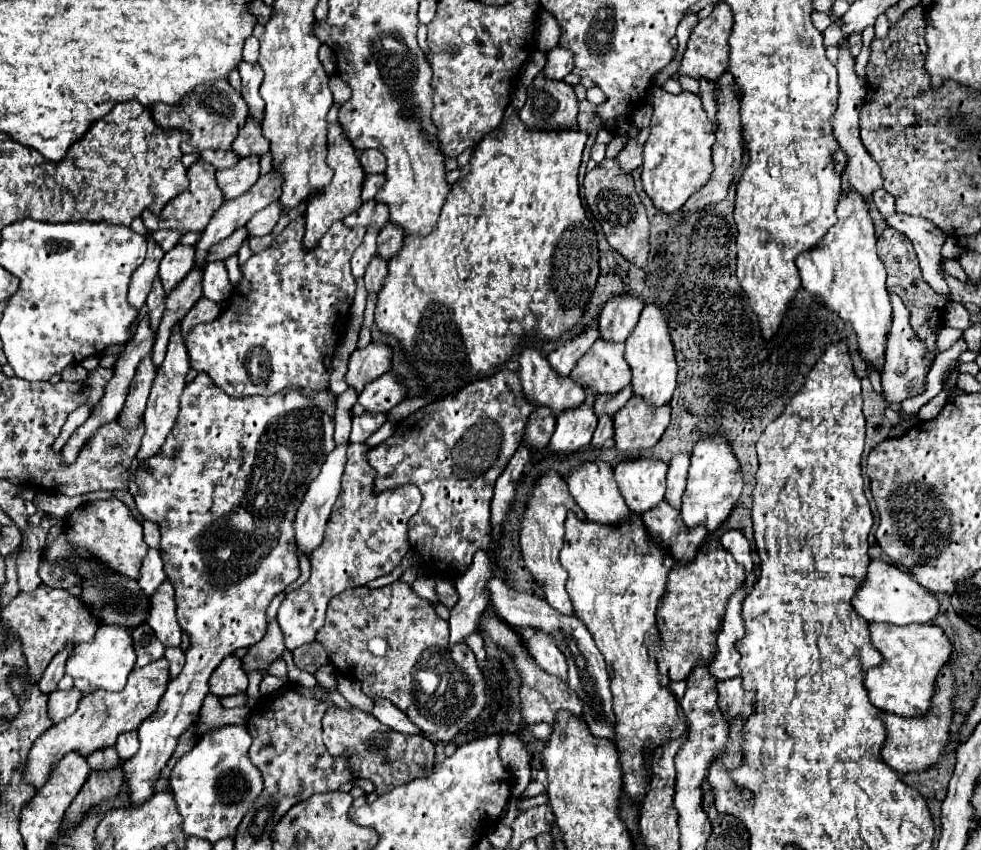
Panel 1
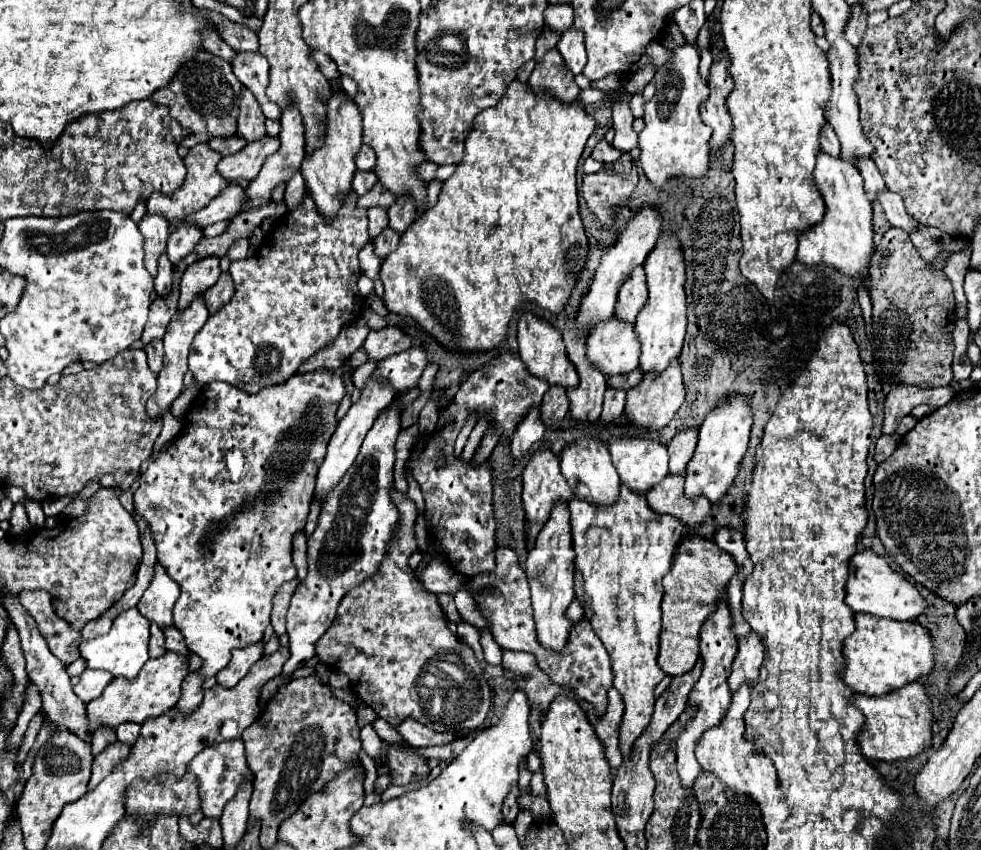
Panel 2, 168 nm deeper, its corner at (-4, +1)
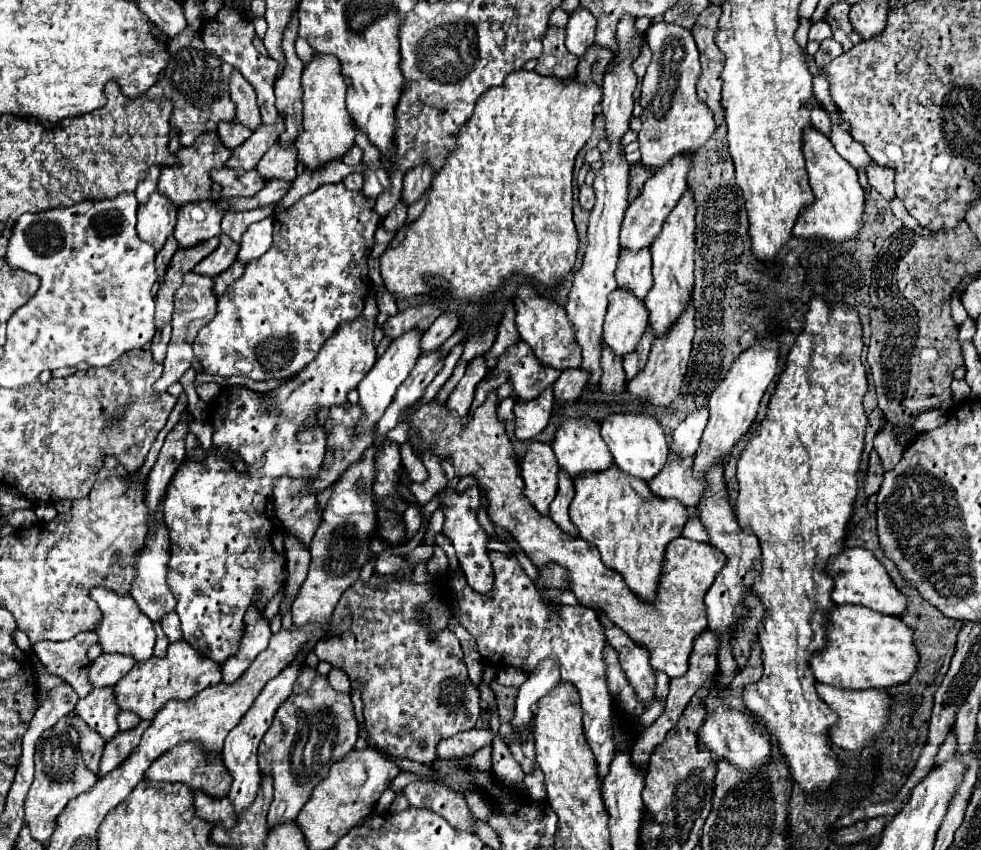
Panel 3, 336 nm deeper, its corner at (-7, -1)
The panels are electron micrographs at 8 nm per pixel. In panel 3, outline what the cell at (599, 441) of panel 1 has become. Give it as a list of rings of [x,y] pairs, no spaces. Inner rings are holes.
[[[601,340],[601,368],[603,368],[601,390],[607,392],[607,394],[623,392],[625,372],[623,372],[623,366],[621,366],[621,358],[617,358],[617,354],[613,354],[609,350],[609,346],[605,346],[603,340]]]

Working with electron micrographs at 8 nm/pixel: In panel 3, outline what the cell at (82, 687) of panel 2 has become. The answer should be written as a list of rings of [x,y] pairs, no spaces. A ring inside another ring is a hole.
[[[101,654],[89,670],[89,680],[95,688],[115,686],[131,668],[135,666],[133,658],[125,658],[123,654]]]

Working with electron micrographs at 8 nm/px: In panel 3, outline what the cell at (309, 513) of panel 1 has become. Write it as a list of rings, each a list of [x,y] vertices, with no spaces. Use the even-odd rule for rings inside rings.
[[[411,330],[401,334],[401,338],[395,338],[389,348],[385,350],[383,356],[377,358],[375,366],[371,368],[371,372],[363,378],[363,382],[359,382],[357,392],[359,392],[359,404],[365,410],[365,418],[359,422],[357,430],[365,430],[373,424],[377,424],[377,418],[381,418],[381,414],[385,412],[385,406],[389,406],[389,402],[393,402],[393,394],[397,392],[397,386],[409,376],[409,372],[413,370],[419,354],[421,354],[421,334],[419,330]]]

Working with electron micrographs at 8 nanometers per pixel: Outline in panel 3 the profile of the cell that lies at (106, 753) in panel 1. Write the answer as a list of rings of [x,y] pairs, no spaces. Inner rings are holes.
[[[95,688],[87,698],[81,698],[75,712],[95,728],[105,740],[113,738],[117,728],[117,704],[113,702],[113,688]]]

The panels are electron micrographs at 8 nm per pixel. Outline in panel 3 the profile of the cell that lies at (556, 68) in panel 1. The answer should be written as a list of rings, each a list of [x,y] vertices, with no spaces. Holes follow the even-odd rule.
[[[579,6],[577,10],[573,10],[569,14],[569,22],[567,22],[565,30],[567,30],[565,46],[569,46],[571,54],[575,54],[577,58],[583,58],[583,54],[587,52],[587,48],[591,46],[591,42],[595,38],[593,14],[589,14],[589,10]]]

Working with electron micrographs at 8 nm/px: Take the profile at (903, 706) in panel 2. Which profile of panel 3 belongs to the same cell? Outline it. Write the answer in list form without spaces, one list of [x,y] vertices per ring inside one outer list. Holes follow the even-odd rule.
[[[817,682],[817,694],[819,698],[839,716],[835,726],[827,730],[829,740],[843,750],[861,750],[873,742],[873,736],[885,730],[885,724],[889,720],[889,710],[893,708],[893,702],[883,690],[841,690],[833,686],[825,686]]]

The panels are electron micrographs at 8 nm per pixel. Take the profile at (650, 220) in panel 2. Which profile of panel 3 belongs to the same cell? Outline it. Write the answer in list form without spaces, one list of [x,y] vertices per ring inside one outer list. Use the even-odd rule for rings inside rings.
[[[679,154],[673,162],[667,162],[661,170],[657,170],[643,186],[641,196],[627,208],[623,226],[621,226],[621,248],[625,250],[641,250],[653,244],[655,236],[661,232],[661,226],[669,212],[675,208],[677,200],[687,190],[687,172],[689,172],[691,154]]]

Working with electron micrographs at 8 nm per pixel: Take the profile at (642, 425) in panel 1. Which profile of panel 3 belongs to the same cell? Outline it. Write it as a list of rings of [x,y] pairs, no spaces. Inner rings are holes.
[[[689,298],[687,306],[685,306],[685,314],[681,314],[681,318],[677,318],[677,326],[673,326],[673,330],[669,330],[669,334],[665,334],[665,338],[653,340],[645,368],[627,384],[629,392],[635,398],[649,400],[651,404],[657,404],[657,406],[667,406],[669,402],[673,402],[679,396],[683,376],[687,374],[693,334],[695,334],[695,310],[693,310],[693,298]]]

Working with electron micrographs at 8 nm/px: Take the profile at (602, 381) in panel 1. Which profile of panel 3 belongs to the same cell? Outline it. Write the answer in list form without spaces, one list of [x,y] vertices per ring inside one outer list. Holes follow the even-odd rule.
[[[613,290],[609,294],[609,310],[603,324],[603,340],[617,354],[629,354],[639,344],[649,322],[643,302],[637,302],[629,290]]]

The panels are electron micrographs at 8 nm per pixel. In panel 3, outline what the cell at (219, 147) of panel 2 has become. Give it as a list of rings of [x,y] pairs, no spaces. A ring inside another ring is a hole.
[[[237,120],[219,122],[219,124],[217,124],[217,132],[219,132],[221,142],[223,142],[229,150],[241,146],[241,144],[251,136],[251,130],[245,128],[245,126],[241,126]]]

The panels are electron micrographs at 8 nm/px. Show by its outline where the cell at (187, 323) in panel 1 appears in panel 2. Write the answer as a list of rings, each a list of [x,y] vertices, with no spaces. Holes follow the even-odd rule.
[[[222,274],[220,280],[202,294],[204,302],[206,302],[206,308],[210,314],[218,312],[218,308],[222,308],[234,294],[234,284],[230,280],[230,274]]]

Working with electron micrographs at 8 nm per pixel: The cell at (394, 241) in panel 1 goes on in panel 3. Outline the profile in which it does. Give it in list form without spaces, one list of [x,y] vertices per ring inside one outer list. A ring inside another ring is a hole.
[[[431,166],[411,168],[403,178],[403,200],[407,204],[417,202],[425,194],[425,190],[429,188],[429,184],[433,180],[433,174],[435,174],[435,170]]]

